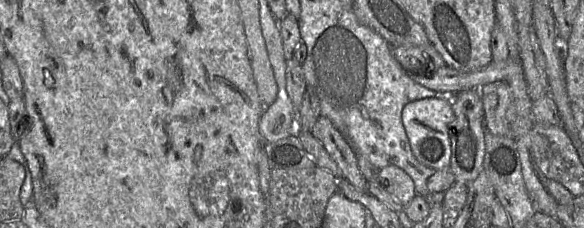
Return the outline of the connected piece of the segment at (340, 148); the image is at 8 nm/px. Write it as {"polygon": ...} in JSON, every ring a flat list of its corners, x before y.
{"polygon":[[320,116,311,129,311,134,322,143,338,165,343,177,358,190,367,192,368,182,359,169,357,153,331,121]]}

